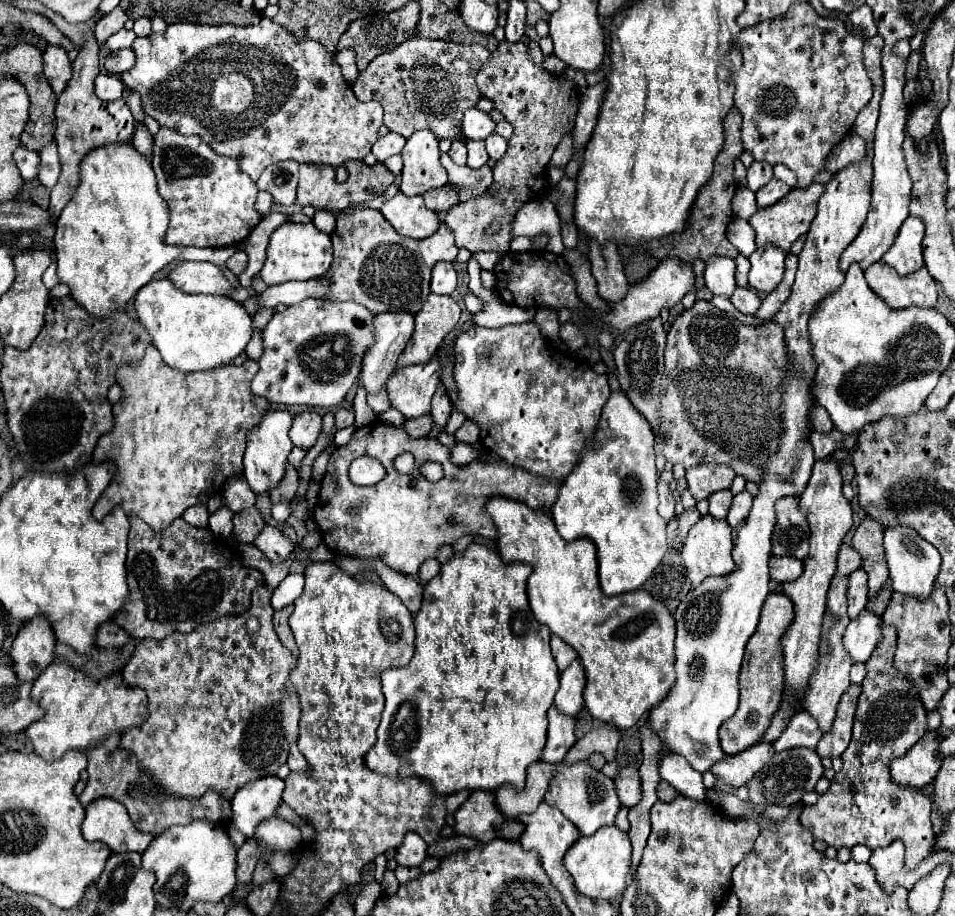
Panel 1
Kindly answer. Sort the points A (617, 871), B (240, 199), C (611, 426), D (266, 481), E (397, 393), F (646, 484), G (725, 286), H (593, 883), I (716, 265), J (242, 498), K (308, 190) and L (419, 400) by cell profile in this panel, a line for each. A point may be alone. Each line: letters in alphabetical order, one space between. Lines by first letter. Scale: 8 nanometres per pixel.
A H
B
C F
D
E L
G I
J
K

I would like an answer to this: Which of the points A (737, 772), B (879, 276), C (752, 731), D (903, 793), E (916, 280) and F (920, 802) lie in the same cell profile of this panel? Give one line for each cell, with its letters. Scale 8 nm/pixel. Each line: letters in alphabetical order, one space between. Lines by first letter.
A
B E
C
D F

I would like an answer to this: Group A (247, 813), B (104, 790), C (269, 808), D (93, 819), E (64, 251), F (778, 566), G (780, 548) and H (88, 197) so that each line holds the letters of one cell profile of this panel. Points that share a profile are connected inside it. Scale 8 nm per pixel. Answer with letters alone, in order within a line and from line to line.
A C
B
D
E H
F
G

